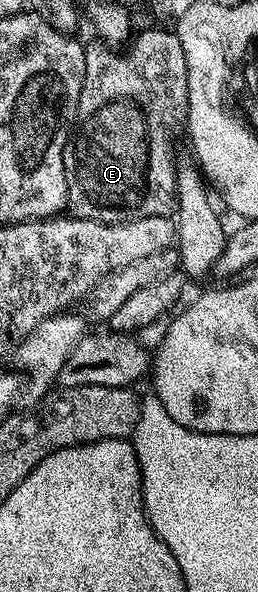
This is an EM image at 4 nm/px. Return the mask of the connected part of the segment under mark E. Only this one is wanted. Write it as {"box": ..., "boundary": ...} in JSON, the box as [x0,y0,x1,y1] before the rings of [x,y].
{"box":[64,27,188,223],"boundary":[[[154,27],[137,35],[138,32],[121,49],[101,41],[86,47],[76,126],[64,149],[66,202],[69,214],[75,219],[126,223],[140,217],[175,214],[176,158],[170,138],[186,121],[188,69],[184,65],[184,45],[180,45],[180,37],[174,29],[161,31]]]}

